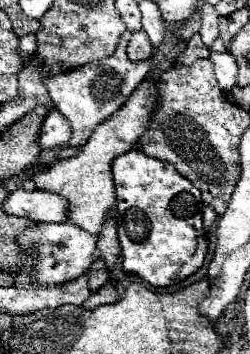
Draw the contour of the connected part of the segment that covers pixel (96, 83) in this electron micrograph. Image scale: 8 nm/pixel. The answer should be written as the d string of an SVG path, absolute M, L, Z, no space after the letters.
M126 30L120 38L120 44L118 44L114 56L110 56L110 58L78 66L70 72L56 74L56 76L50 76L48 72L44 74L44 84L52 96L56 110L60 114L64 114L64 118L72 126L72 138L68 142L70 146L84 146L86 140L90 138L90 134L94 132L96 124L104 122L104 118L110 118L130 98L130 94L136 90L136 86L144 80L144 76L150 68L150 60L144 60L140 64L132 64L128 60L126 44L130 42L130 38L132 38L132 32Z

